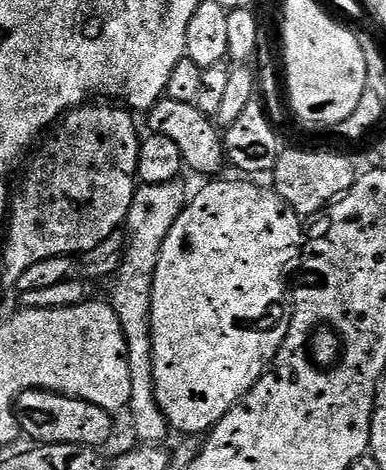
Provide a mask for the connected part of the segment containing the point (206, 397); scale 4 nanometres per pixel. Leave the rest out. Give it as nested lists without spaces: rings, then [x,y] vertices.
[[[210,181],[206,188],[195,197],[194,200],[191,198],[189,202],[183,206],[182,211],[178,215],[178,220],[172,225],[172,229],[168,233],[168,237],[164,241],[162,251],[158,254],[158,267],[154,270],[154,285],[150,293],[150,326],[152,328],[152,354],[154,356],[154,386],[157,388],[156,394],[158,397],[158,406],[162,408],[162,414],[166,416],[169,426],[174,427],[178,431],[187,431],[190,435],[198,435],[209,432],[214,426],[224,418],[228,412],[235,407],[238,402],[244,396],[246,396],[255,385],[257,385],[259,379],[266,374],[268,368],[273,364],[274,358],[278,355],[278,351],[282,348],[282,342],[286,340],[286,334],[290,328],[290,320],[292,318],[291,304],[286,304],[286,270],[290,267],[290,262],[298,255],[298,246],[302,243],[302,223],[303,220],[300,218],[297,211],[294,208],[286,204],[285,199],[278,194],[277,190],[271,189],[270,191],[266,187],[261,187],[258,183],[214,183],[218,181]]]

